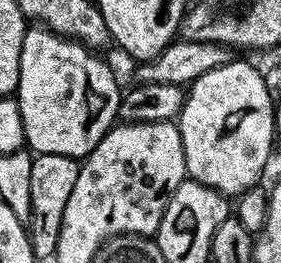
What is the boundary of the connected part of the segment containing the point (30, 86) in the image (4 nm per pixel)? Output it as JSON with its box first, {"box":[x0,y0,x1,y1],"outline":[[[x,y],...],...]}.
{"box":[16,25,124,161],"outline":[[[41,25],[27,30],[20,49],[16,98],[24,121],[25,146],[31,152],[60,153],[81,161],[115,126],[124,91],[118,88],[113,69],[98,55],[75,39],[65,39]]]}

